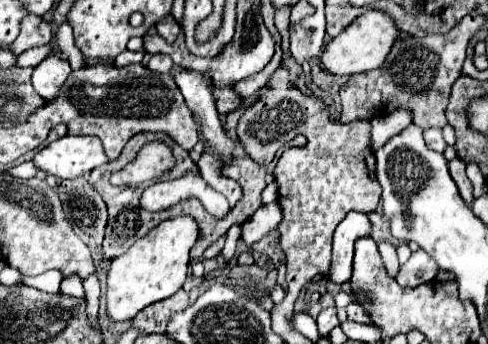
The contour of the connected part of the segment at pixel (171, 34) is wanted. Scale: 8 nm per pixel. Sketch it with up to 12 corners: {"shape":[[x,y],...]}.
{"shape":[[165,17],[155,25],[159,35],[173,43],[179,35],[179,25],[173,17]]}

